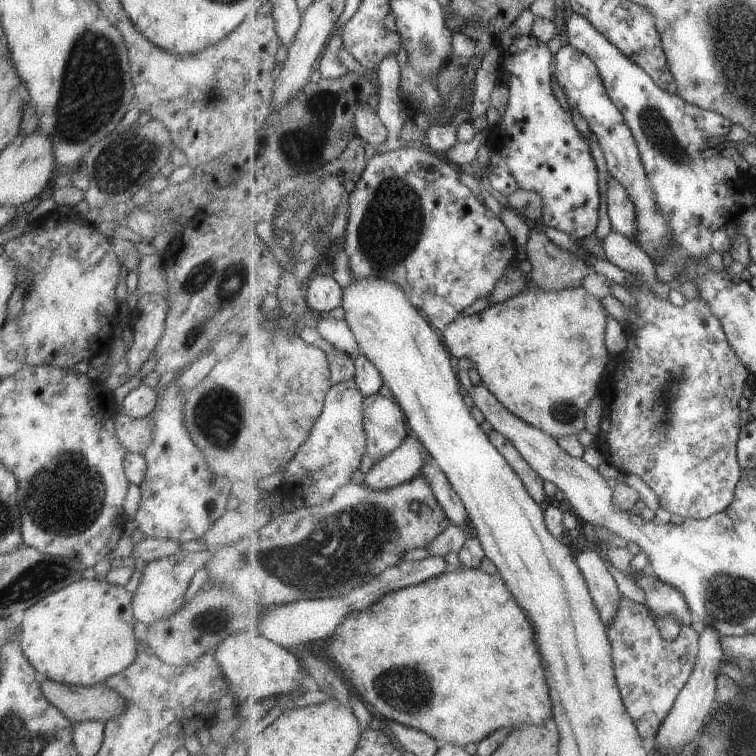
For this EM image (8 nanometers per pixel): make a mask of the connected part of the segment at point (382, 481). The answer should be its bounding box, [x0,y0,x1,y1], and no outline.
[363,433,433,489]

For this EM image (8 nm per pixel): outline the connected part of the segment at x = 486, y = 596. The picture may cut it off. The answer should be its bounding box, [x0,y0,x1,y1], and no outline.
[323,566,553,747]

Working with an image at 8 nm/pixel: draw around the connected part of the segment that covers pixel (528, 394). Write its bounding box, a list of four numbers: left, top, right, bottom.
[442,287,614,439]

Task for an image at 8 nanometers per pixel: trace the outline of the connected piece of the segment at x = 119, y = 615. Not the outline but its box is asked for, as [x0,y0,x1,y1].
[19,575,135,687]

